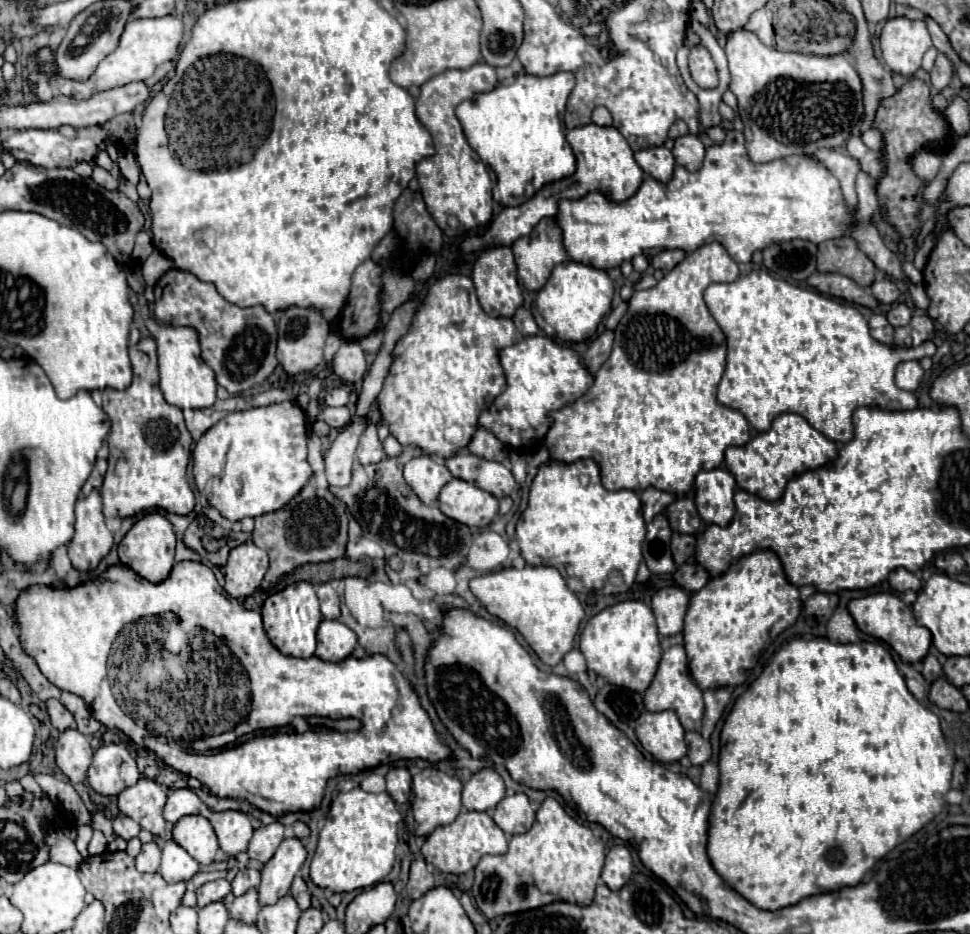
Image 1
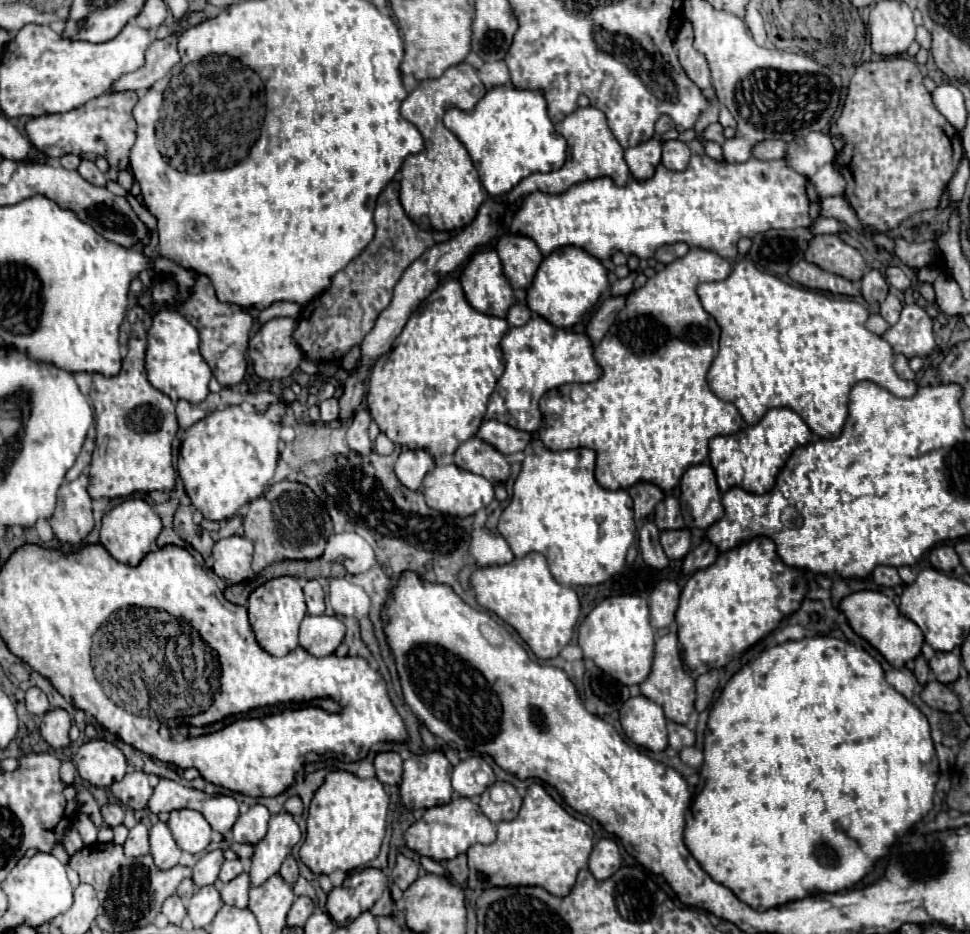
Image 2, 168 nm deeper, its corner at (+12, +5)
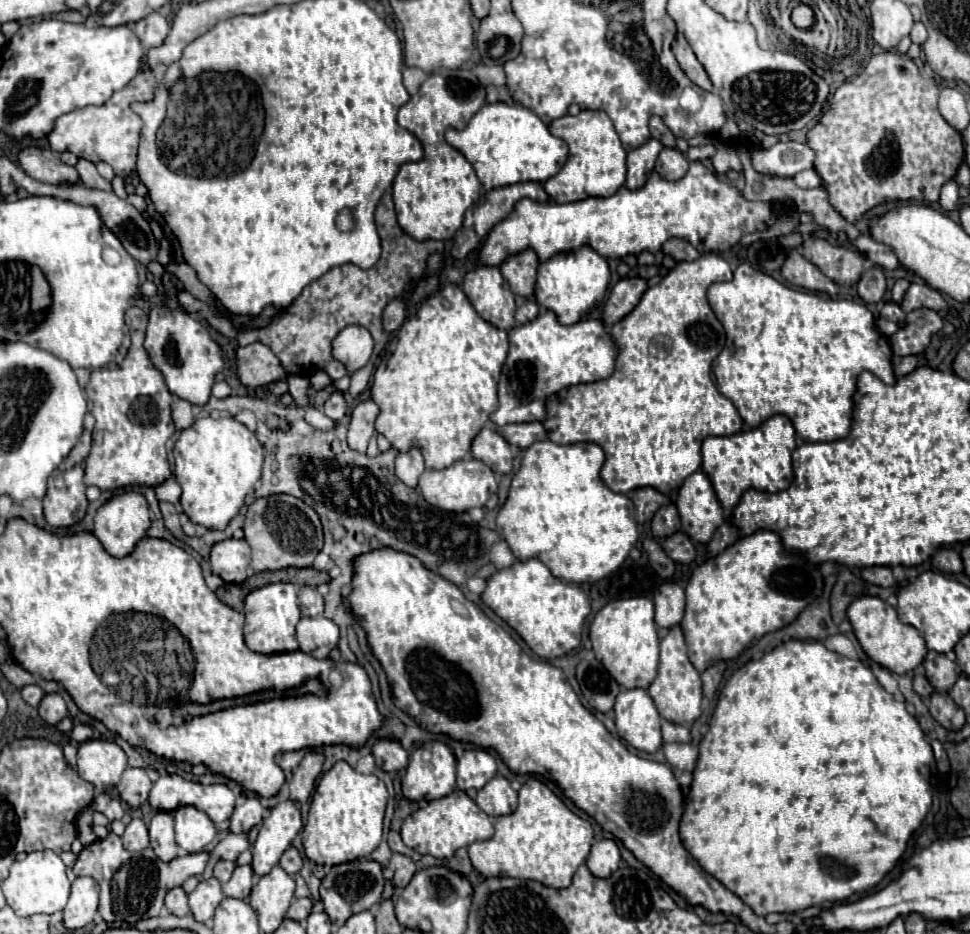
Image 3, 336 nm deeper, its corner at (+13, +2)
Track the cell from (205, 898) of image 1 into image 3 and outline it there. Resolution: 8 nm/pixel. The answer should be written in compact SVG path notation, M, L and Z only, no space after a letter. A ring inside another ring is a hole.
M229 832L229 834L213 848L211 860L209 860L203 876L205 876L205 878L211 878L211 876L213 876L213 864L217 864L219 860L231 860L231 862L235 862L237 856L239 856L243 850L247 850L249 846L251 846L251 842L249 842L249 834L247 834L247 832L241 832L241 834Z

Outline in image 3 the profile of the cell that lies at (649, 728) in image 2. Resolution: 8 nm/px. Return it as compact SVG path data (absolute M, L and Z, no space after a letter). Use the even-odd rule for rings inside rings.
M621 690L613 710L619 736L633 748L641 752L657 752L661 748L661 716L647 690Z

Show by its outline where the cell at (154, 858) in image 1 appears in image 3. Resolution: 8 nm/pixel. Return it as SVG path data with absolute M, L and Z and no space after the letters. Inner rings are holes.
M133 818L127 824L121 840L123 840L123 846L127 850L145 850L145 848L149 848L149 834L147 834L145 822L141 818Z

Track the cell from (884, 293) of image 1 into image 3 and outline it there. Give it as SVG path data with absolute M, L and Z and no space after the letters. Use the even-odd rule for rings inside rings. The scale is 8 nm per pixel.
M869 268L859 284L857 284L857 292L859 296L867 302L867 304L873 304L873 302L879 302L883 296L885 296L885 276L881 272L881 268Z

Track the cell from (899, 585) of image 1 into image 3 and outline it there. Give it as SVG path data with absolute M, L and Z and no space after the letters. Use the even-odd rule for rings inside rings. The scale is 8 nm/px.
M889 566L863 568L861 576L863 576L863 580L867 580L869 584L877 584L877 586L883 586L883 588L895 586L895 578L893 578L893 572L891 572Z

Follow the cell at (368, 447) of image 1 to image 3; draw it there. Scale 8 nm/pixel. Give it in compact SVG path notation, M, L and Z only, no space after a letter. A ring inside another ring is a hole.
M363 400L353 408L351 422L349 422L349 432L347 432L349 448L353 448L357 452L367 450L367 442L375 434L373 424L375 424L377 416L379 416L379 408L373 400Z

